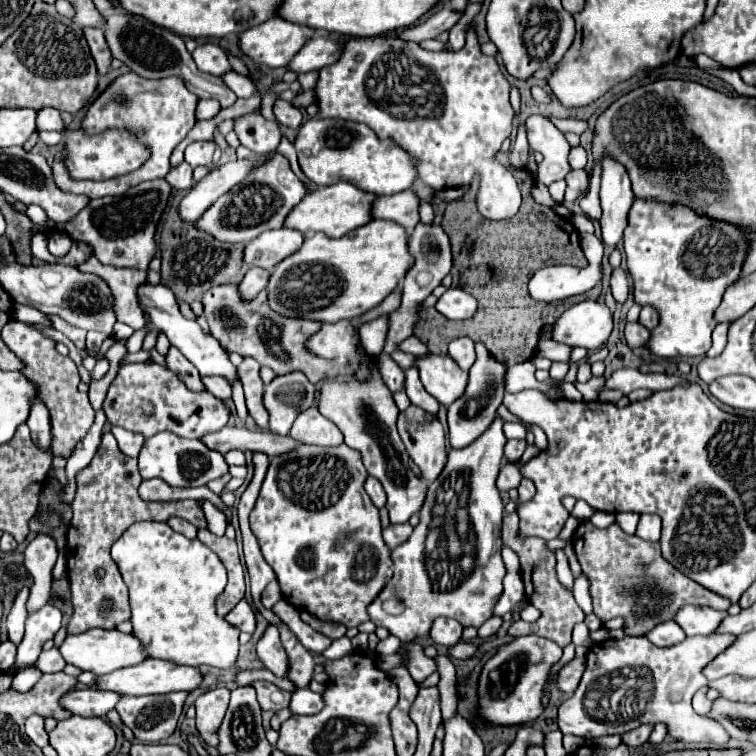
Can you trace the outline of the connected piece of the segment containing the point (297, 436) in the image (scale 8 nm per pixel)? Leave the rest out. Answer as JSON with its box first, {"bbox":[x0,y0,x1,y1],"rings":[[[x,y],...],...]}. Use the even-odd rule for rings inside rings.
{"bbox":[289,405,343,447],"rings":[[[315,405],[299,415],[299,419],[293,423],[289,435],[299,443],[311,443],[311,445],[333,447],[333,445],[343,443],[343,437],[341,437],[341,431],[337,429],[337,425],[333,421],[325,419],[317,411]]]}

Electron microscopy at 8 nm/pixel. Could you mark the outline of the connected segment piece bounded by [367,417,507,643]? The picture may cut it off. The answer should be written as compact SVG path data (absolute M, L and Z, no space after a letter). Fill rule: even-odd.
M497 417L493 421L493 425L485 431L485 435L481 435L469 447L451 449L443 473L437 477L437 481L433 481L429 485L427 499L423 503L423 509L419 511L419 519L421 519L419 525L413 529L411 537L405 543L401 543L401 547L395 547L391 551L391 577L389 577L389 583L385 583L385 587L381 589L381 595L377 595L377 599L373 599L373 603L367 607L367 611L369 611L369 619L377 627L385 627L391 635L401 639L401 643L411 643L411 641L417 641L421 637L427 637L429 627L431 627L433 619L437 619L437 617L451 617L451 619L457 619L463 627L475 627L475 629L479 629L487 619L493 617L493 607L495 607L495 603L499 601L499 597L503 593L503 577L507 575L505 563L501 559L503 501L499 497L499 489L495 487L495 479L497 479L499 469L503 465L503 447L505 447L505 443L507 443L507 439L503 435L503 419ZM455 479L463 479L463 483L469 485L467 515L469 515L469 521L473 523L473 531L475 531L475 565L473 565L471 573L463 581L457 583L455 589L449 589L445 583L433 583L433 579L429 577L427 569L425 569L425 539L427 539L427 533L429 533L429 523L433 519L433 507L437 503L437 491L445 491L445 485L449 485Z

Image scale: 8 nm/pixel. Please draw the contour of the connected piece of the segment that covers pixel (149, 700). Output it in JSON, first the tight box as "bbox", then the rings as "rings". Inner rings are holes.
{"bbox":[117,693,187,741],"rings":[[[167,693],[167,695],[125,695],[117,703],[117,713],[123,719],[135,739],[139,741],[163,741],[173,735],[187,693]]]}

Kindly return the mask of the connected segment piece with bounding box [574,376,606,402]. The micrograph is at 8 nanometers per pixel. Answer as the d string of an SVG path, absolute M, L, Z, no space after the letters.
M593 376L587 383L579 383L578 381L574 384L578 391L583 395L584 401L595 401L598 399L599 393L605 383L605 377Z

